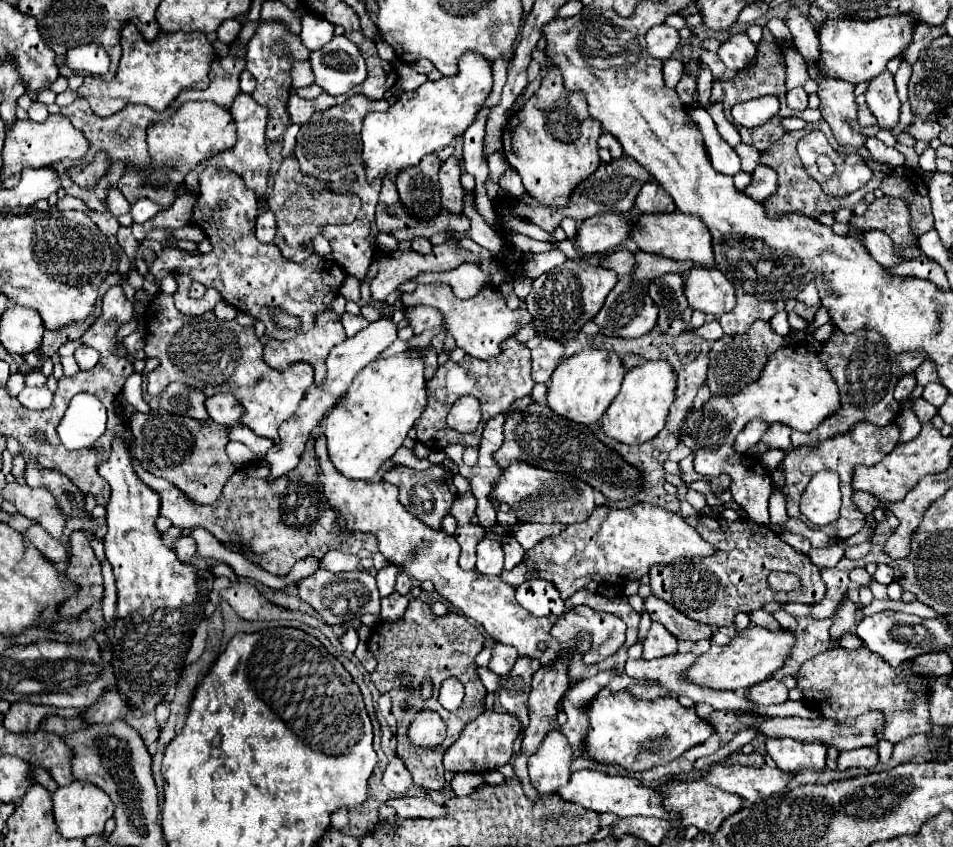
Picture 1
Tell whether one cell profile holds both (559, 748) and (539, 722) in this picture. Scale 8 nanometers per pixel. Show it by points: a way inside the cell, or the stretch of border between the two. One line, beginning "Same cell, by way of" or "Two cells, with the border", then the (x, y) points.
Two cells, with the border (541, 795), (530, 782), (528, 758), (538, 750), (548, 734), (561, 731)

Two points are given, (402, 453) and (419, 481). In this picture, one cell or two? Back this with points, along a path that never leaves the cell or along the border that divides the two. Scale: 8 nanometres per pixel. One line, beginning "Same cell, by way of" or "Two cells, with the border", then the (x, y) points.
Two cells, with the border (384, 479), (384, 474), (390, 468), (394, 468), (394, 466), (406, 466), (407, 468), (423, 472), (435, 465)

